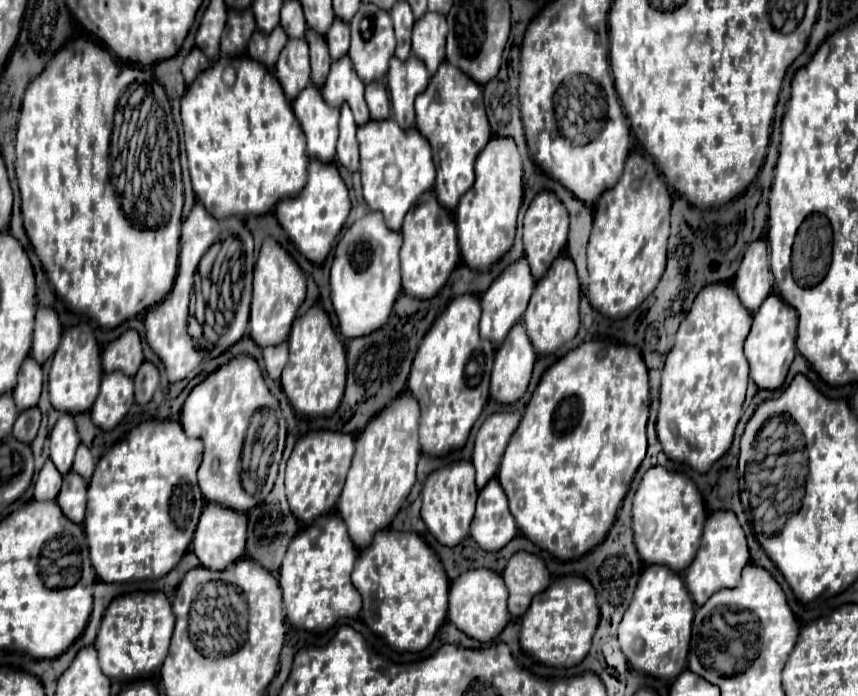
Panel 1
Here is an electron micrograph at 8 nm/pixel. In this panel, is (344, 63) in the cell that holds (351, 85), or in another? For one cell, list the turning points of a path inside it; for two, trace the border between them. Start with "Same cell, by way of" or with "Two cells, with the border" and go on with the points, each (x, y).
Same cell, by way of (353, 87), (347, 92)

